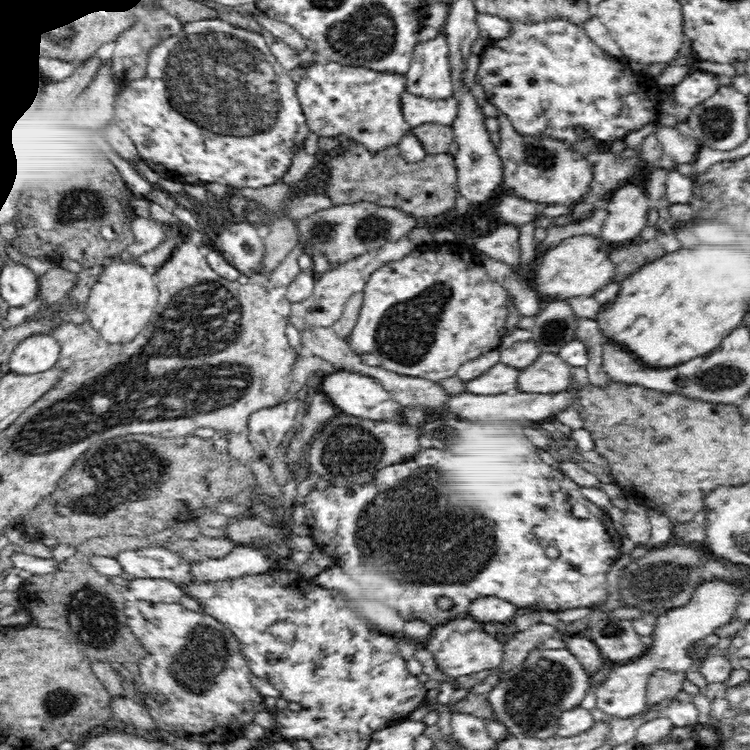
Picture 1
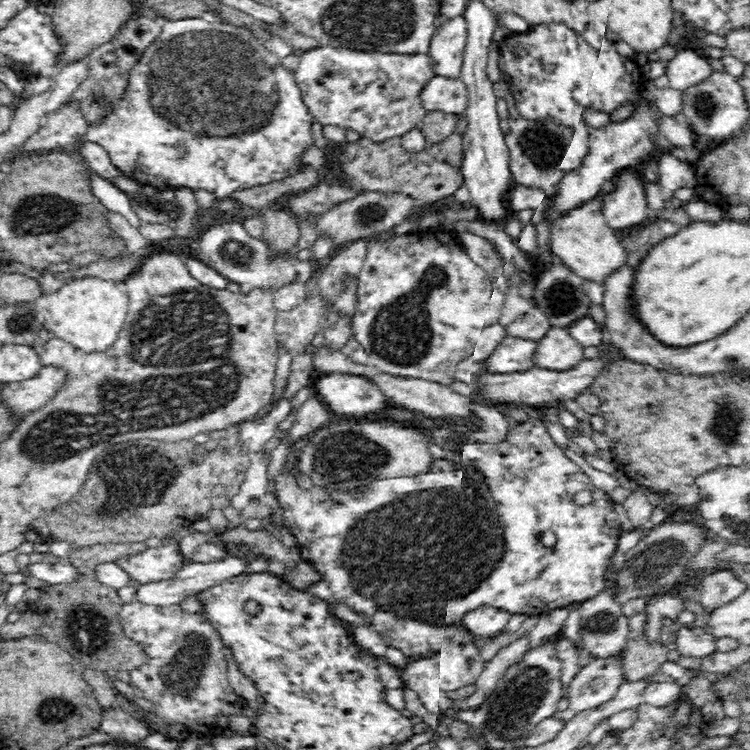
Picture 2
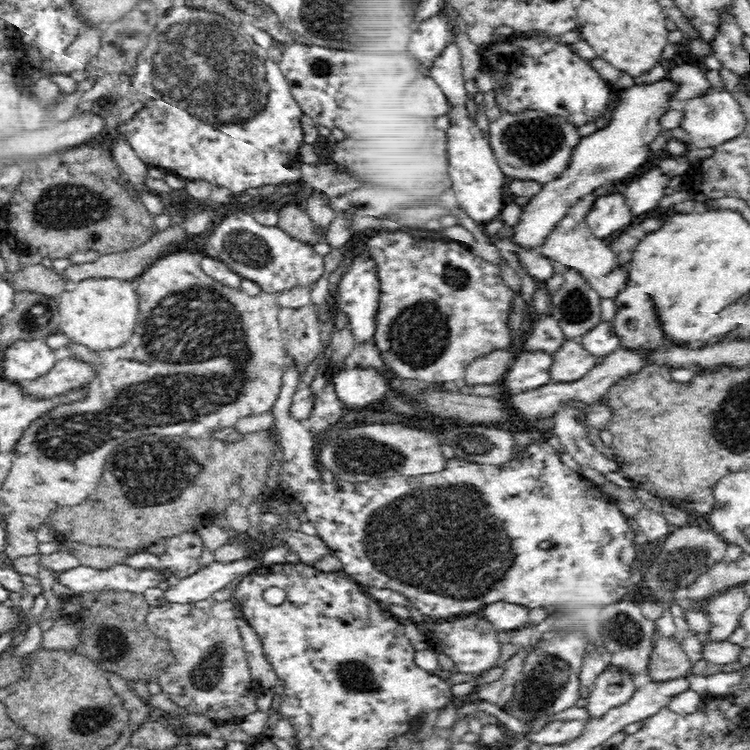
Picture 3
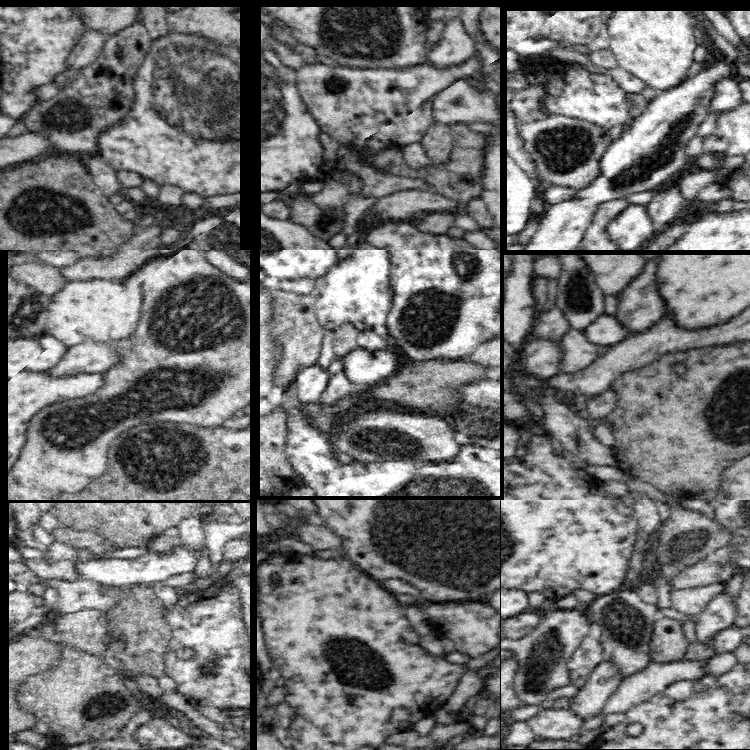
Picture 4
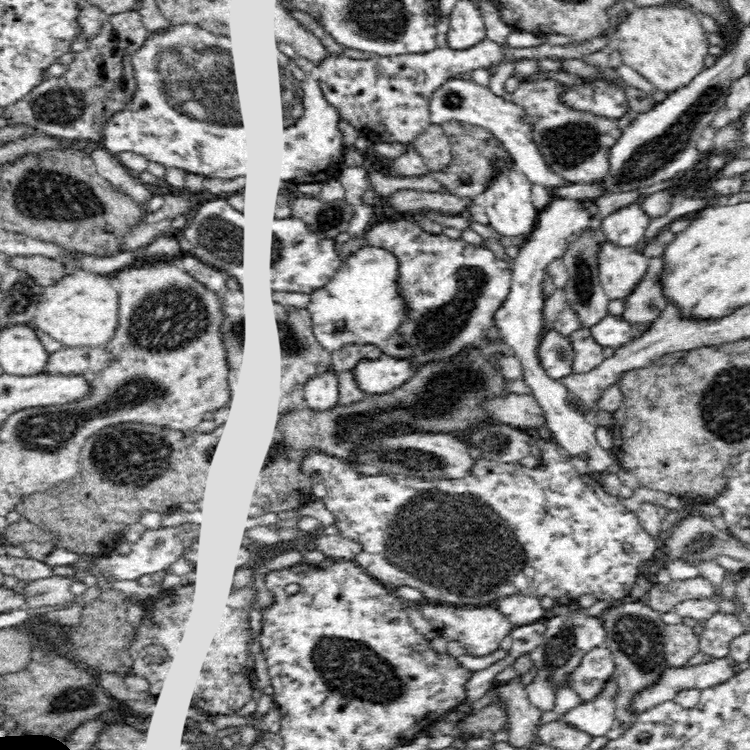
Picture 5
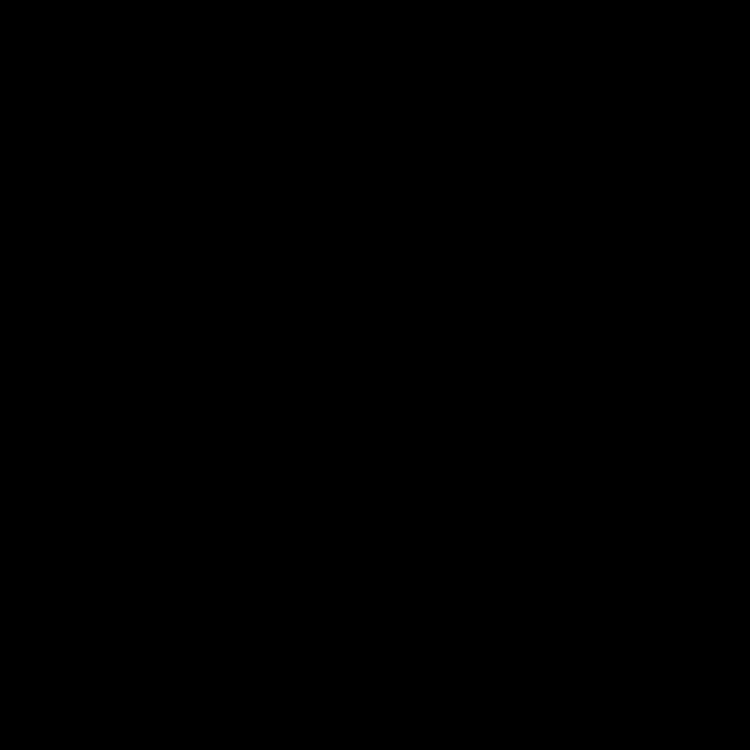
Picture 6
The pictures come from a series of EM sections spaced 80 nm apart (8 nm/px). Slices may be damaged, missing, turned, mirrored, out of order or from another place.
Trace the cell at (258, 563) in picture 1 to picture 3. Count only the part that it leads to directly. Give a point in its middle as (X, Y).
(201, 586)

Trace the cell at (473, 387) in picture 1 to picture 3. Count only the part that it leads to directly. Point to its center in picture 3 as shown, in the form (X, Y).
(531, 370)

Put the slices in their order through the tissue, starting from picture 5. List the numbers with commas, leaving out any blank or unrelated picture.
5, 4, 3, 2, 1

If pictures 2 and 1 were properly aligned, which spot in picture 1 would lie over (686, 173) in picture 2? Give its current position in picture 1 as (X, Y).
(690, 188)

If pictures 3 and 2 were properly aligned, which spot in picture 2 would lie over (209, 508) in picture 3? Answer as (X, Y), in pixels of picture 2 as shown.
(192, 509)

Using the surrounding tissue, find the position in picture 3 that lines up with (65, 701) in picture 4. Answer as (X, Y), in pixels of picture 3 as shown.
(60, 709)

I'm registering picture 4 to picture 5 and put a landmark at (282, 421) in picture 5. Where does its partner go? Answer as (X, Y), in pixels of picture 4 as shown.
(275, 408)

